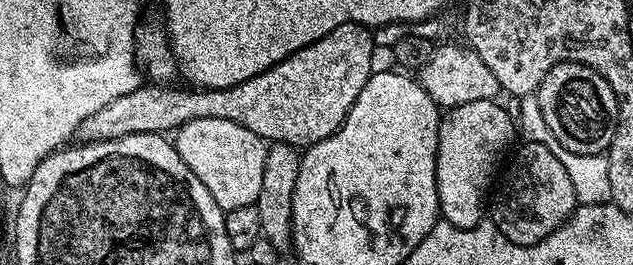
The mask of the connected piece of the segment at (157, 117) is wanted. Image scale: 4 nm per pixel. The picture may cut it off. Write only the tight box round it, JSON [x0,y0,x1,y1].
[79,23,373,147]

